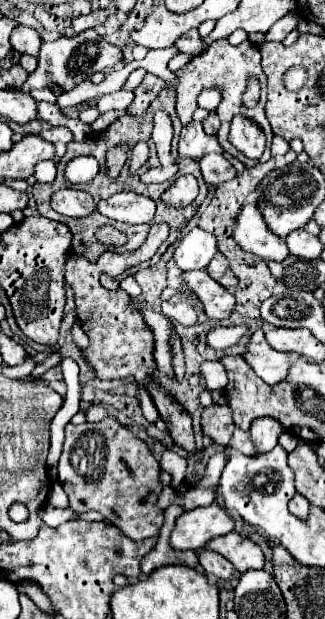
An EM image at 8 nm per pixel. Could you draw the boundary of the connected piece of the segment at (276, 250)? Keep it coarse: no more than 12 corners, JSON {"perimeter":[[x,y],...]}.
{"perimeter":[[257,203],[239,211],[233,237],[243,251],[283,261],[287,243],[267,229]]}

